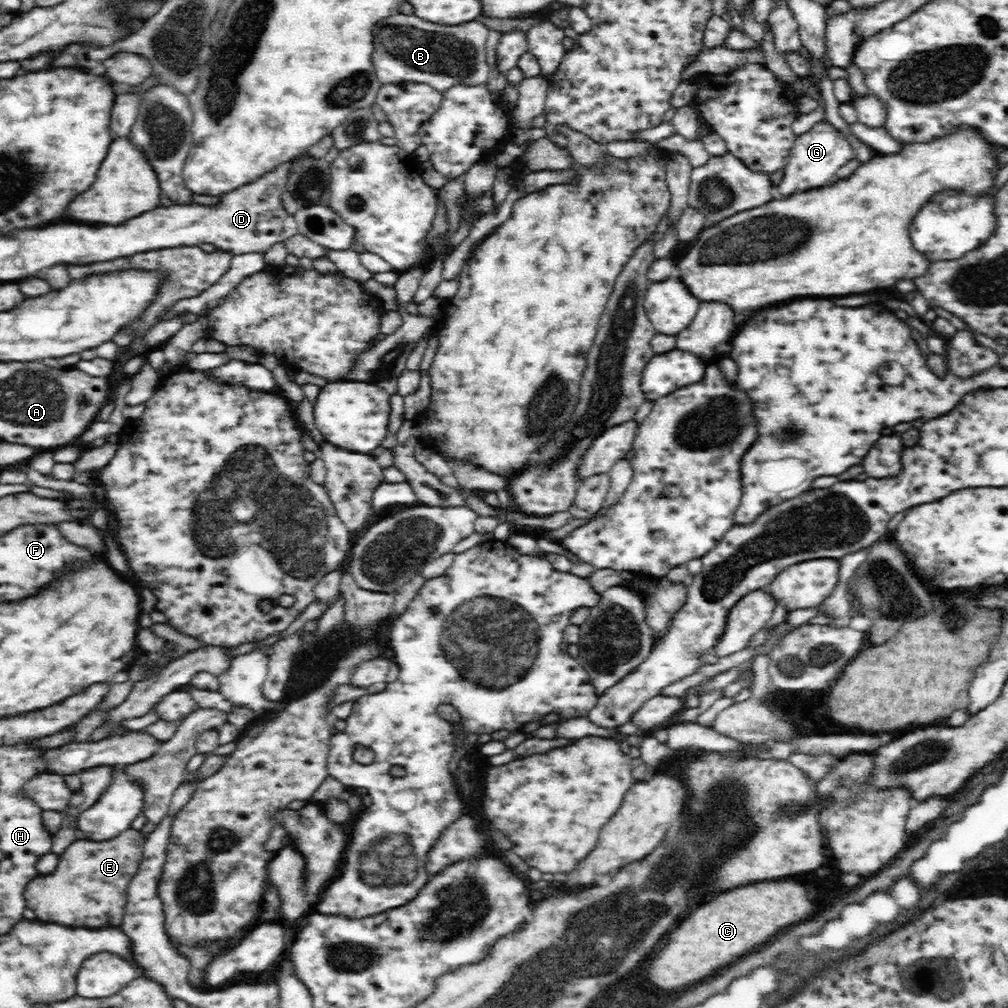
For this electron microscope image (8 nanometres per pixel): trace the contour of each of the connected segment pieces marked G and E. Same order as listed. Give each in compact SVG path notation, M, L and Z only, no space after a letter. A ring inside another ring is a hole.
M826 120L817 122L814 126L797 138L790 150L789 162L784 170L783 181L776 187L781 196L805 193L806 190L832 186L839 178L836 172L855 158L851 145L842 131L836 129Z
M130 827L118 836L100 842L86 838L74 840L61 855L58 855L58 864L52 874L39 874L28 884L24 895L26 906L33 910L36 919L44 922L87 929L121 926L127 900L126 892L142 860L145 837L140 830ZM54 908L64 908L64 914L56 914Z

